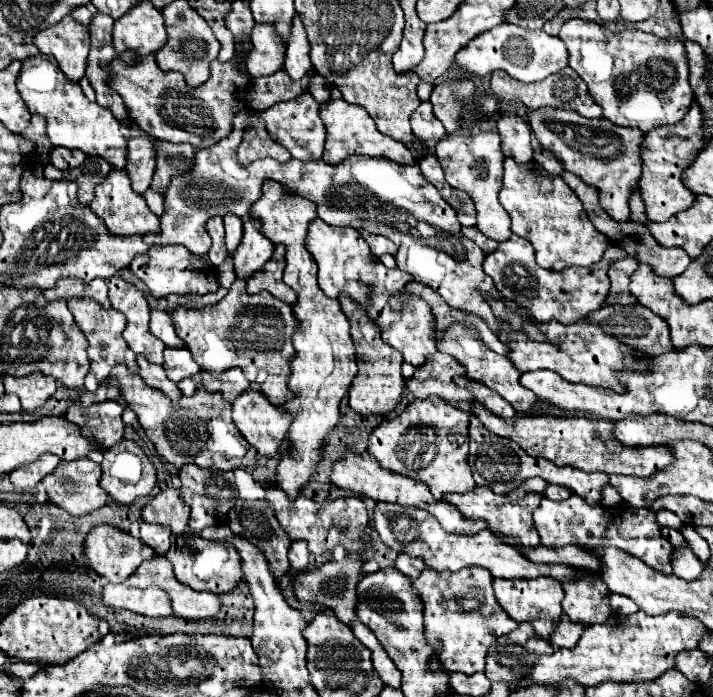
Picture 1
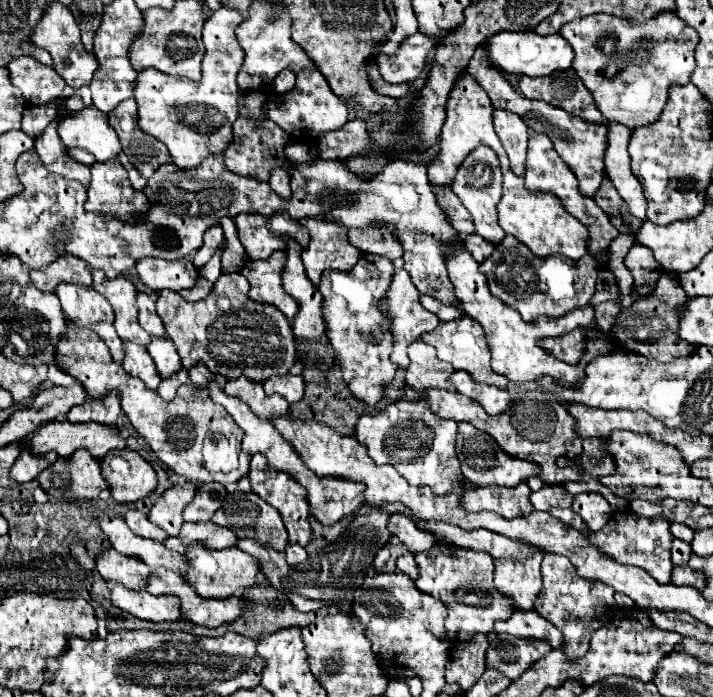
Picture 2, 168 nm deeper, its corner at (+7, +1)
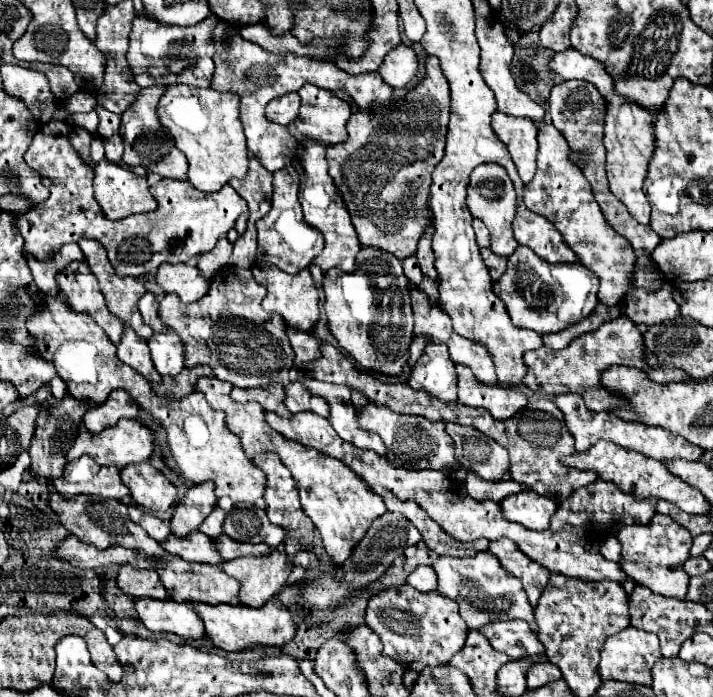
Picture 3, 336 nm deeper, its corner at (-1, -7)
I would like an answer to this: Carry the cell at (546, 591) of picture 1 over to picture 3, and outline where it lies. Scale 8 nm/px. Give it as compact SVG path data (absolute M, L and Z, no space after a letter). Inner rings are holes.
M500 538L500 540L490 542L488 552L492 552L500 560L500 564L506 570L510 570L510 574L516 574L522 580L530 604L536 606L544 586L548 584L550 570L540 566L538 562L532 562L528 556L524 556L518 550L518 546L508 538Z

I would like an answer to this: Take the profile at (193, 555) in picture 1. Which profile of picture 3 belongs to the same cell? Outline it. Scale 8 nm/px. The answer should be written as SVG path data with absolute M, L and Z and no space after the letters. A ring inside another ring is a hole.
M276 548L266 556L242 556L222 566L228 576L242 582L242 604L254 608L264 606L282 590L282 586L288 584L292 568L294 564L288 554Z

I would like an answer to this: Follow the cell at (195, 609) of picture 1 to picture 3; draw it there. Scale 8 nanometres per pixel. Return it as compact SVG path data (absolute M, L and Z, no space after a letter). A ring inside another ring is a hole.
M272 598L262 608L252 606L192 606L200 618L204 620L206 634L214 642L214 646L226 650L226 652L240 652L240 650L252 650L256 646L278 646L282 648L288 644L296 632L298 624L292 620L292 612L286 604L282 604L278 598Z

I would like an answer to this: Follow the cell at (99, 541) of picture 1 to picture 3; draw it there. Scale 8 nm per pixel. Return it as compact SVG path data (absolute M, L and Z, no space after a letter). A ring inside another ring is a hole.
M122 566L116 582L118 588L132 598L170 598L156 570L136 570L132 566Z

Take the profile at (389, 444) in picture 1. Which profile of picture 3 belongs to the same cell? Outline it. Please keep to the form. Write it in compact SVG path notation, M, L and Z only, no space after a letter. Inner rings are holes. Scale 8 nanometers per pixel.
M366 404L364 408L360 408L358 422L360 428L368 432L376 432L384 440L384 444L388 446L388 460L394 466L402 466L408 470L418 470L418 468L444 470L444 466L458 464L452 450L452 438L448 438L444 430L444 422L430 422L422 416L396 414L390 408L376 406L376 404Z

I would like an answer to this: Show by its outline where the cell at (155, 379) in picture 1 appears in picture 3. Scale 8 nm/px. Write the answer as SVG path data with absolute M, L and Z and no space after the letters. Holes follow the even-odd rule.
M124 328L122 340L116 346L118 348L118 358L132 366L136 372L140 372L148 382L160 382L160 374L156 374L156 368L152 366L150 354L148 354L148 344L144 338L140 338L132 328Z

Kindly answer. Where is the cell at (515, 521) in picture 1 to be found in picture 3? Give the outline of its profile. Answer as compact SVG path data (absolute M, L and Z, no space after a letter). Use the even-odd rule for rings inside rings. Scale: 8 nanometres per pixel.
M532 490L512 494L500 502L504 510L504 518L510 522L520 522L532 530L548 530L550 518L556 512L556 502L550 498L540 498L540 494L532 494Z

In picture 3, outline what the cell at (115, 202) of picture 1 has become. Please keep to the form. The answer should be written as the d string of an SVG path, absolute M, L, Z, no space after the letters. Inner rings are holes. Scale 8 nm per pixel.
M102 158L94 172L94 198L110 220L156 210L146 176L136 176L128 168L108 162L108 158Z

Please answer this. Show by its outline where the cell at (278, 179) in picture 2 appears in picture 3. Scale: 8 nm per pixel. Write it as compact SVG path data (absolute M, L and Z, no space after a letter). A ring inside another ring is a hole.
M286 166L274 172L274 196L272 196L272 210L268 216L256 222L258 226L258 258L278 266L288 274L298 274L300 270L308 268L312 260L322 252L324 240L318 230L308 226L302 218L302 208L298 202L298 188L300 178L292 166Z

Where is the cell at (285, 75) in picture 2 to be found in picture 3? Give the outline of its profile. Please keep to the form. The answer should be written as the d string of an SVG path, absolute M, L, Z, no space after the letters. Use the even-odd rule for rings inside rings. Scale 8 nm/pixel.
M292 92L292 94L286 94L278 100L272 100L266 106L266 118L270 122L288 126L290 122L294 122L298 118L298 108L300 108L300 96L296 92Z

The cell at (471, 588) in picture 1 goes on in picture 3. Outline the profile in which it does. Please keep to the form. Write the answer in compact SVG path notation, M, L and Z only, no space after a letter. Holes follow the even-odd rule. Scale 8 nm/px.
M480 552L470 558L444 558L440 556L434 566L438 574L438 592L444 596L468 596L458 600L460 616L466 620L470 630L478 630L480 626L486 626L488 622L498 620L524 620L530 624L532 630L538 630L534 622L534 608L530 606L526 592L522 588L520 578L512 576L508 570L504 570L494 558L494 554Z

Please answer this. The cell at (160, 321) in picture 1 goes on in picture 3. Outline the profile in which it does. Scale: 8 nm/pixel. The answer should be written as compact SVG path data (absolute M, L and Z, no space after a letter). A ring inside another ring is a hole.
M146 292L142 298L140 298L140 314L144 318L144 322L148 326L152 326L156 320L158 320L158 300L156 300L156 294L152 292Z

